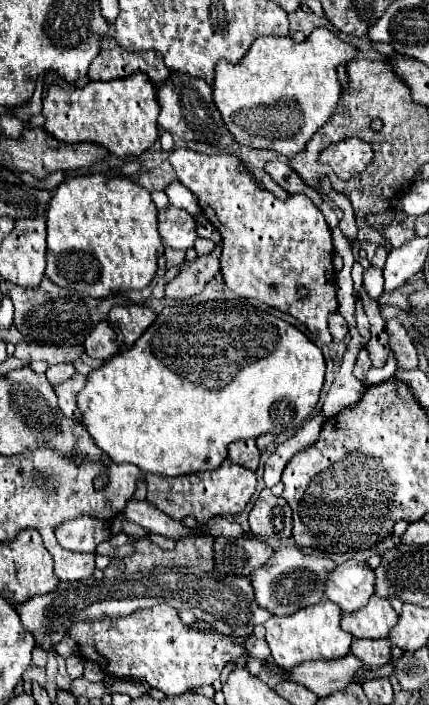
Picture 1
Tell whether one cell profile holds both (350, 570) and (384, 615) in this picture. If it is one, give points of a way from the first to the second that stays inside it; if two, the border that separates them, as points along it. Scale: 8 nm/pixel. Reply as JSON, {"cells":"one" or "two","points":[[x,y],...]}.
{"cells":"two","points":[[343,613],[350,613],[362,609],[363,607],[365,607],[365,605],[367,605],[369,599],[376,594]]}

